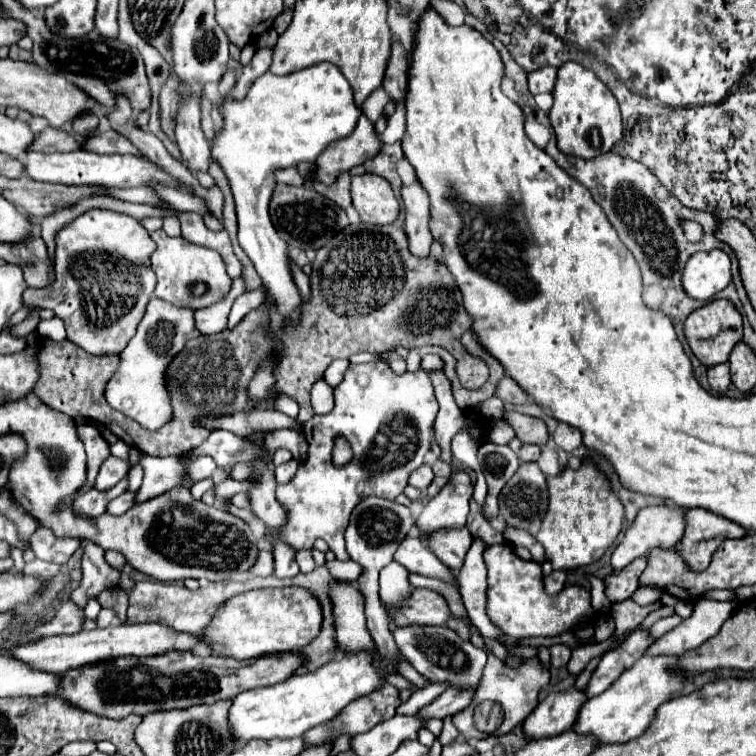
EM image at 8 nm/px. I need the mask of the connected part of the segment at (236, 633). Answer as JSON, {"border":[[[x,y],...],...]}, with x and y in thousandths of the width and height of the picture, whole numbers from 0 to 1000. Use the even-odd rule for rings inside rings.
{"border":[[[398,775],[382,778],[351,778],[316,786],[298,796],[292,810],[282,815],[279,825],[269,833],[269,844],[279,849],[290,868],[306,868],[313,873],[343,870],[353,865],[372,865],[398,860],[414,844],[419,844],[427,823],[425,796],[411,780]]]}

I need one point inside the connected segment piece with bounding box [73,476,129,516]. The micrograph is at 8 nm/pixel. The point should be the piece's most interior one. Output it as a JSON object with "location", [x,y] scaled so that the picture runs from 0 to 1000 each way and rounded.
{"location":[123,665]}

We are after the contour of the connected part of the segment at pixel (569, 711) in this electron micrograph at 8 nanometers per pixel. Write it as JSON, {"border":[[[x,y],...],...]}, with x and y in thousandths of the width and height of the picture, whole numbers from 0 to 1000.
{"border":[[[750,910],[745,915],[729,915],[713,934],[694,950],[692,968],[700,979],[737,974],[761,960],[761,944],[766,934],[776,929],[771,913]]]}

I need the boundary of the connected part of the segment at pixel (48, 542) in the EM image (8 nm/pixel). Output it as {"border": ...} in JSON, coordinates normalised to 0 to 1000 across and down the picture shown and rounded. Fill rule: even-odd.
{"border":[[[60,696],[49,698],[49,704],[38,712],[38,720],[44,722],[49,738],[73,746],[86,746],[97,730],[104,728],[104,712],[75,712]]]}

